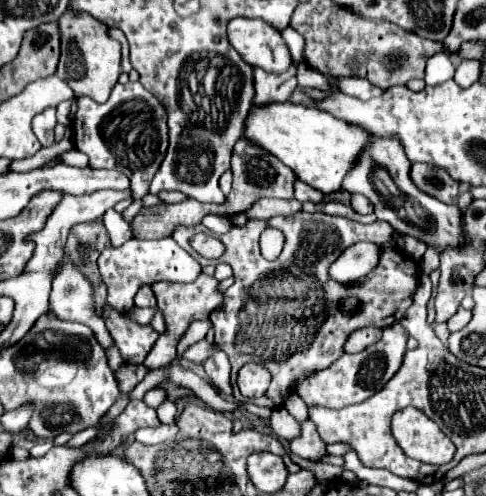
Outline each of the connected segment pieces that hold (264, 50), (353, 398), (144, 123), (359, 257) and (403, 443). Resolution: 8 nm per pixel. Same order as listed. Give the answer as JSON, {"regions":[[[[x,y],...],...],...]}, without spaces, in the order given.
{"regions":[[[[233,18],[227,26],[227,36],[241,58],[253,68],[259,66],[281,74],[293,64],[281,32],[261,18]]],[[[397,322],[383,330],[381,340],[367,346],[363,352],[357,354],[343,354],[337,358],[329,368],[311,374],[305,382],[297,386],[297,394],[303,398],[307,408],[323,406],[323,408],[343,408],[349,404],[361,404],[363,400],[377,394],[399,370],[403,354],[405,354],[405,340],[407,332]]],[[[127,82],[127,84],[117,84],[111,90],[111,96],[107,102],[97,104],[95,100],[81,96],[77,98],[77,114],[73,118],[73,138],[75,138],[75,148],[81,150],[83,154],[89,156],[89,166],[91,168],[109,168],[109,170],[119,170],[131,180],[131,190],[135,196],[135,206],[127,208],[123,214],[129,214],[129,220],[139,212],[141,208],[141,196],[147,194],[147,184],[159,170],[165,150],[167,150],[167,114],[161,102],[145,90],[139,82]]],[[[357,242],[343,250],[343,254],[331,264],[331,278],[341,282],[341,284],[351,284],[363,276],[367,276],[377,264],[379,264],[379,254],[381,246],[371,244],[371,242]]],[[[411,406],[393,416],[393,436],[409,458],[422,463],[440,466],[450,462],[456,452],[455,445],[439,426]]]]}

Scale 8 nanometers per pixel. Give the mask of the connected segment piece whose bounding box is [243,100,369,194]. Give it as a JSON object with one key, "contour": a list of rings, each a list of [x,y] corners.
{"contour":[[[271,102],[257,106],[253,104],[245,118],[243,138],[251,144],[273,154],[285,166],[289,166],[299,180],[321,190],[323,194],[333,194],[341,188],[343,176],[351,170],[359,150],[367,144],[367,132],[355,124],[335,118],[329,112],[309,108],[293,102]]]}

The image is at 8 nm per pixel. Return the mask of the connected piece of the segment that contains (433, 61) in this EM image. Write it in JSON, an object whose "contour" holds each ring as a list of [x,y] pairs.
{"contour":[[[435,52],[427,60],[425,84],[427,86],[439,86],[439,84],[451,80],[453,78],[453,72],[455,72],[455,64],[451,62],[451,58],[445,52]]]}

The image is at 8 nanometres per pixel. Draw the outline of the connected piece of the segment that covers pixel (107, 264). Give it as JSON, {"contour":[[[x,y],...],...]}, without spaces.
{"contour":[[[173,238],[163,240],[129,240],[119,248],[107,248],[99,256],[99,272],[107,284],[109,306],[117,310],[131,310],[133,296],[141,284],[153,284],[166,280],[176,283],[190,283],[196,280],[201,272],[201,264],[189,256]]]}

